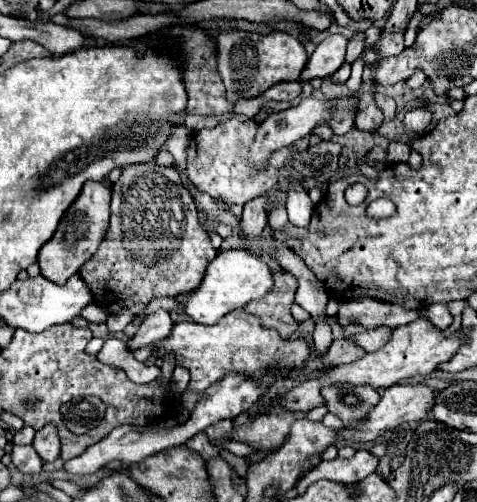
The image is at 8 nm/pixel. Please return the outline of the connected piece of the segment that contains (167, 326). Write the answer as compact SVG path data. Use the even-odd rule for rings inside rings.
M160 309L160 311L152 313L152 315L148 315L148 317L140 323L140 327L138 327L132 343L126 345L126 349L128 349L128 351L134 351L134 349L146 347L146 345L150 345L150 343L156 343L156 341L168 337L170 331L172 331L170 313L164 311L164 309Z

